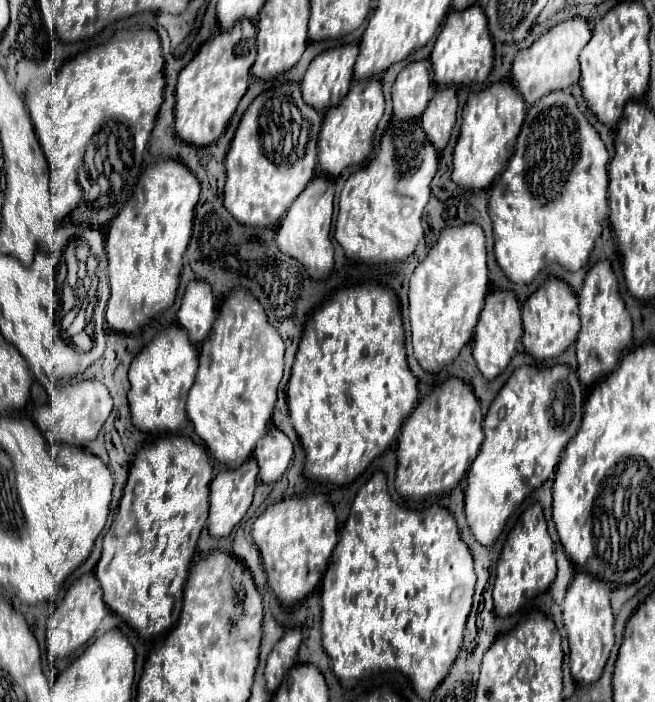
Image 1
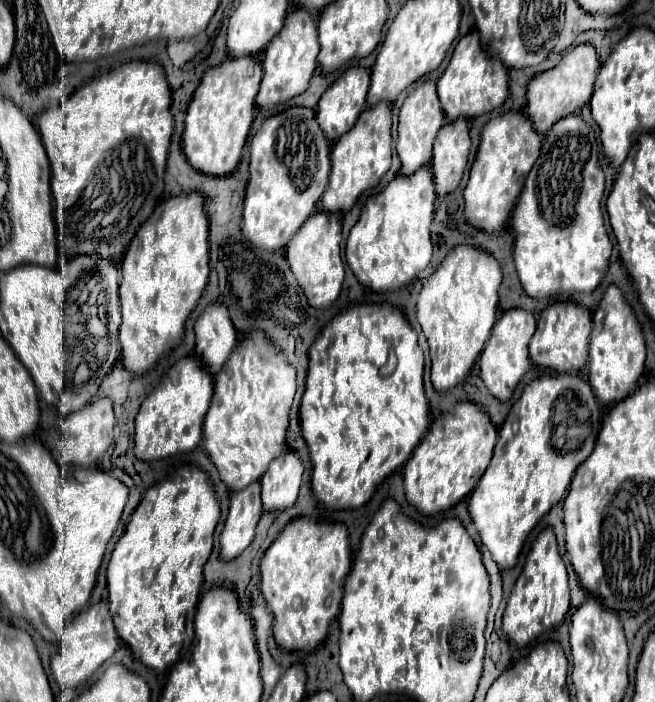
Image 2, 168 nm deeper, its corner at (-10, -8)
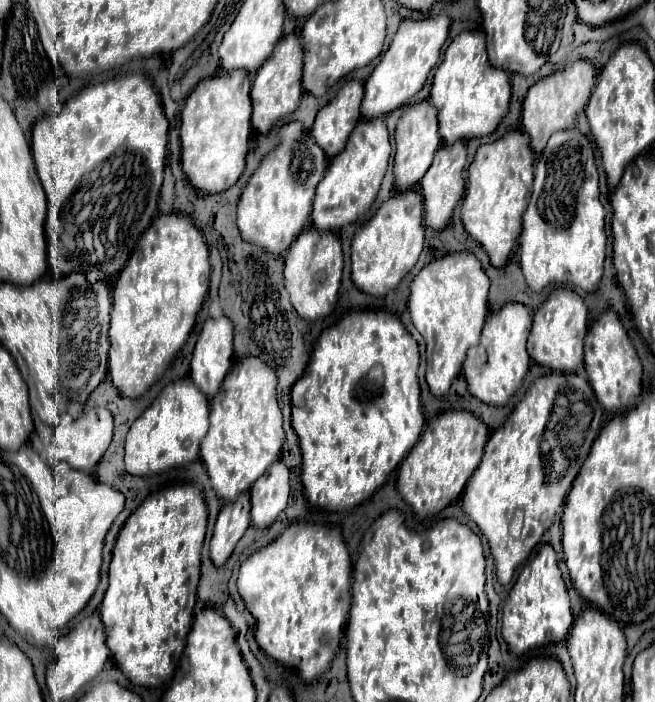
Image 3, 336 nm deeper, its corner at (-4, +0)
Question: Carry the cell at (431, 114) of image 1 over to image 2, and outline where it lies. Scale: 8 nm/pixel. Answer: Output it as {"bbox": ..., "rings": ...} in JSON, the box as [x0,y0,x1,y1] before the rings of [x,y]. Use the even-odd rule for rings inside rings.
{"bbox":[430,118,470,198],"rings":[[[460,118],[454,124],[446,124],[434,142],[434,160],[430,164],[436,196],[444,198],[452,194],[466,170],[470,154],[470,136],[468,124]]]}

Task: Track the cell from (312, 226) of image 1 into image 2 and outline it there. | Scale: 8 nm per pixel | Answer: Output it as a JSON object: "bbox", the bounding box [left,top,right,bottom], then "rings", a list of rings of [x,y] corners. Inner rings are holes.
{"bbox":[286,212,344,308],"rings":[[[316,212],[314,216],[310,216],[310,220],[306,220],[306,224],[302,224],[302,228],[286,246],[286,258],[290,262],[292,274],[302,286],[308,298],[308,304],[314,308],[330,306],[342,290],[344,264],[340,256],[340,240],[342,240],[340,216],[334,216],[328,212]]]}

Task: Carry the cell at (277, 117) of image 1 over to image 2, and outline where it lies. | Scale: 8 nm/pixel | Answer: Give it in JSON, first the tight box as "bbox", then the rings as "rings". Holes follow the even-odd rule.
{"bbox":[242,108,330,250],"rings":[[[288,108],[282,114],[276,114],[264,122],[258,134],[250,142],[250,182],[246,186],[246,200],[242,212],[242,234],[262,250],[282,250],[298,232],[298,228],[318,210],[318,200],[326,190],[330,176],[330,144],[320,130],[314,110],[308,108]]]}

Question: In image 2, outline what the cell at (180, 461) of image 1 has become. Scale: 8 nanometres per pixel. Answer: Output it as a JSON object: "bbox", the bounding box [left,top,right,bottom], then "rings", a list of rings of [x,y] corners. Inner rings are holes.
{"bbox":[108,466,220,674],"rings":[[[184,466],[144,494],[112,552],[108,564],[108,606],[116,632],[132,648],[134,658],[158,674],[168,672],[178,662],[182,648],[194,640],[194,612],[200,598],[202,570],[212,552],[218,518],[220,504],[208,482],[208,474],[196,466]]]}

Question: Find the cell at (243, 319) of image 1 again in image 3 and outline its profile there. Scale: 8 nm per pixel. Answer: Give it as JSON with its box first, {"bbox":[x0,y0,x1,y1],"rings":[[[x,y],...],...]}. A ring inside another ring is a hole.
{"bbox":[200,356,284,502],"rings":[[[244,356],[234,360],[228,376],[220,386],[220,392],[210,400],[210,428],[200,444],[200,458],[206,464],[214,492],[224,502],[236,500],[240,492],[248,490],[254,484],[254,480],[260,478],[274,460],[280,458],[280,448],[284,444],[284,430],[282,430],[282,412],[278,408],[276,388],[278,388],[276,372],[272,372],[272,368],[264,364],[264,360],[256,356]]]}

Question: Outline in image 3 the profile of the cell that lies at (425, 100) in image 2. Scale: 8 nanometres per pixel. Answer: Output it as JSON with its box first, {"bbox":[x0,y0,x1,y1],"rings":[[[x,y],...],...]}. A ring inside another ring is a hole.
{"bbox":[394,102,442,190],"rings":[[[416,102],[408,106],[408,110],[402,114],[402,118],[396,124],[394,132],[394,142],[396,142],[396,154],[394,154],[394,186],[398,190],[408,190],[414,184],[420,182],[424,172],[430,168],[434,152],[442,144],[442,138],[438,134],[438,114],[436,108],[428,102]]]}

